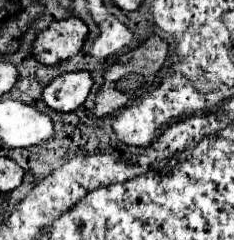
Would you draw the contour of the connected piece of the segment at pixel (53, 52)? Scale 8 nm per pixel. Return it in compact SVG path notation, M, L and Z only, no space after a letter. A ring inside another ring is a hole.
M69 17L63 21L53 21L45 31L37 33L31 55L41 65L57 65L59 61L77 55L85 37L87 25L81 19Z

